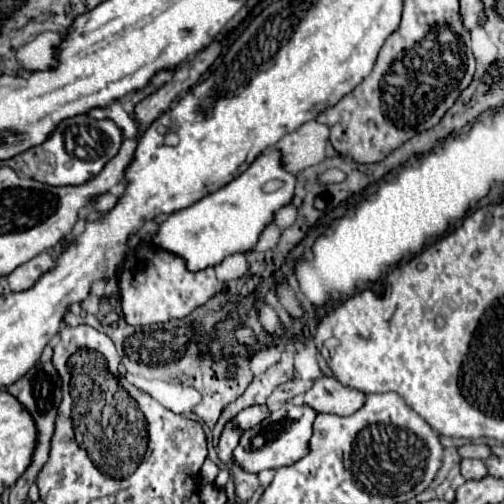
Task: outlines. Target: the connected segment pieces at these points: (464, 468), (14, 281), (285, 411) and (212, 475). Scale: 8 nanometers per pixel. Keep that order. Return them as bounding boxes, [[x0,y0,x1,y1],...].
[[460,459,488,479],[6,253,54,291],[232,403,316,473],[201,458,219,484]]

